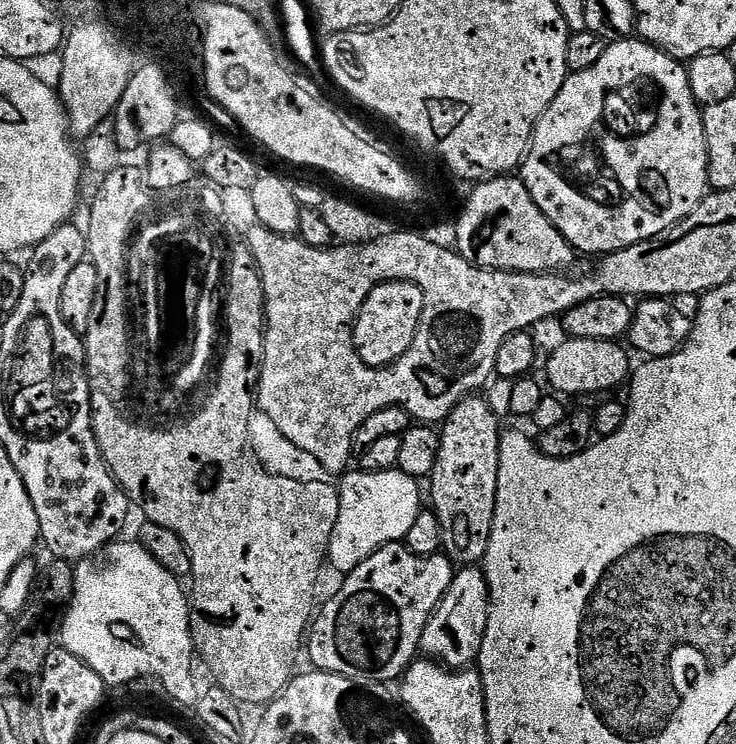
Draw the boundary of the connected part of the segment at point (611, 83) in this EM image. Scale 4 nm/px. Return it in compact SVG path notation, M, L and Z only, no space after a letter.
M629 38L609 43L604 49L602 58L590 70L574 72L564 79L562 90L550 102L550 106L538 118L536 128L532 132L532 142L528 145L528 154L519 169L519 179L524 181L526 190L530 190L530 198L550 218L550 222L564 235L577 253L600 252L607 254L623 248L634 246L638 242L646 242L650 238L660 236L676 224L681 224L690 213L699 206L704 197L709 195L708 187L708 151L706 150L706 134L704 133L704 117L701 105L697 103L691 92L688 81L689 69L673 56L667 56L663 50L653 44L646 44L639 38Z

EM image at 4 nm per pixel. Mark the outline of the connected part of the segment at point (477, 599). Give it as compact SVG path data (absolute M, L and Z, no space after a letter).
M464 566L453 575L450 586L442 598L442 602L434 610L432 617L426 622L426 630L420 639L420 652L425 657L431 658L445 668L464 670L477 663L480 655L480 647L486 634L486 622L488 621L488 605L492 603L490 590L488 589L488 577L484 575L484 569L480 566Z

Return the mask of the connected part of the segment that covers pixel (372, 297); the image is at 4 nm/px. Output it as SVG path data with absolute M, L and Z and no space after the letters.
M384 281L367 296L353 325L355 350L371 368L384 368L400 359L416 340L425 308L425 294L408 281Z

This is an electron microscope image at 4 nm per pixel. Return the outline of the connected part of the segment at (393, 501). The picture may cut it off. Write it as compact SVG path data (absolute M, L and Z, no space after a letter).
M349 470L339 481L340 505L338 522L334 522L334 534L328 543L327 563L337 573L353 572L370 554L388 544L399 544L412 532L420 516L421 481L398 470L387 472L363 472Z

